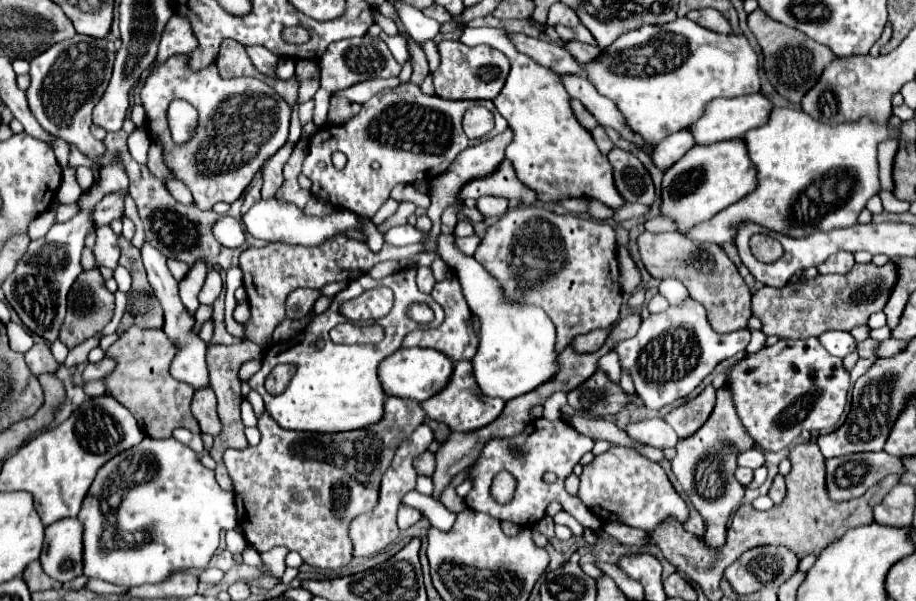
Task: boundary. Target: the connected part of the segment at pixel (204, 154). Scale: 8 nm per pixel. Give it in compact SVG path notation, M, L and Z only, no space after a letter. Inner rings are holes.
M175 54L167 58L163 64L153 64L149 76L145 78L145 84L141 88L141 102L147 114L147 132L149 138L157 144L163 146L165 150L165 164L173 170L173 176L183 180L195 200L195 206L201 210L213 208L217 202L235 202L243 190L249 186L255 174L261 172L261 166L267 158L271 158L285 142L289 134L289 116L291 116L291 106L265 82L255 80L255 78L233 78L233 80L223 80L219 78L217 66L201 68L201 70L191 70L187 66L187 56L185 54ZM181 98L187 100L191 106L197 108L199 112L199 132L197 136L185 144L185 146L175 146L170 136L169 126L167 126L167 108L169 102Z

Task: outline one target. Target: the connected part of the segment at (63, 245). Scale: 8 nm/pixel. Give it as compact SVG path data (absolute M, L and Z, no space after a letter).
M117 160L101 170L101 182L97 186L91 186L91 190L79 200L81 212L71 218L69 222L55 224L43 238L33 240L21 258L17 262L13 274L5 278L1 284L1 290L5 292L5 300L9 306L17 312L21 322L33 332L45 338L47 342L55 342L59 336L59 330L65 322L65 312L67 312L67 294L77 276L83 272L81 268L81 252L85 246L85 236L93 232L93 222L91 222L91 210L93 206L113 190L127 190L129 188L129 178L121 168L121 163Z

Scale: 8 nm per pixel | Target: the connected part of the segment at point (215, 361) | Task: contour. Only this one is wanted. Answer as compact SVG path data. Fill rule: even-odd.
M239 342L239 344L231 344L231 346L209 346L207 348L207 366L209 366L209 378L211 378L211 388L217 396L217 412L219 412L219 418L223 422L223 432L215 438L215 444L211 448L211 458L217 462L217 466L214 470L215 478L219 482L219 486L223 490L231 490L231 478L223 464L223 452L227 448L247 448L247 438L245 438L245 426L241 422L241 410L239 410L239 404L243 400L243 394L241 394L241 380L239 380L239 368L243 362L247 360L253 360L253 358L263 358L263 350L259 346L255 346L253 342Z

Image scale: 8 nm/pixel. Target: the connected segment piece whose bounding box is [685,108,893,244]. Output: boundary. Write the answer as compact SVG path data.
M775 108L767 124L745 134L749 158L757 166L755 192L721 210L709 222L693 226L685 236L693 242L731 242L735 228L745 220L793 238L809 236L815 230L853 226L867 200L879 192L877 146L891 138L891 128L889 120L879 124L871 118L859 118L845 126L823 126L801 108Z

